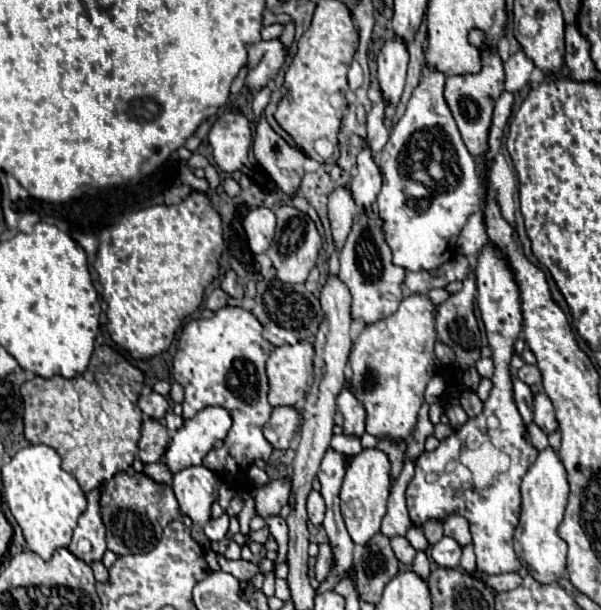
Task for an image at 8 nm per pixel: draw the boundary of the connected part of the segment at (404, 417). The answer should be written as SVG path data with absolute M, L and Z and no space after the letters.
M426 294L406 296L398 310L374 324L356 338L350 354L352 392L366 408L366 432L376 438L390 436L406 440L416 426L418 410L424 402L424 390L438 370L434 356L436 344L436 304Z

